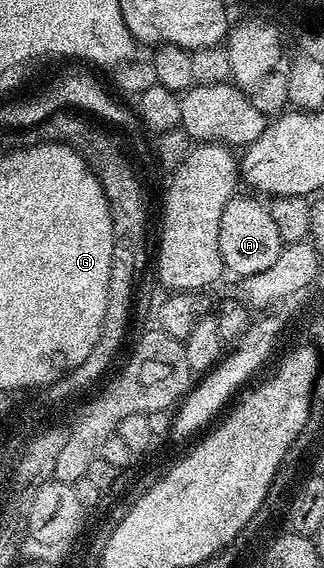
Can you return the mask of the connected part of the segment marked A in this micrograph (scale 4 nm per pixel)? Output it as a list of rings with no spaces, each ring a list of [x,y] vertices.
[[[233,195],[222,211],[222,219],[218,223],[218,247],[224,260],[225,270],[229,274],[237,273],[237,278],[243,279],[250,275],[258,275],[258,271],[266,271],[266,267],[278,259],[282,242],[278,226],[271,218],[267,204],[263,205],[255,196],[240,197]]]

